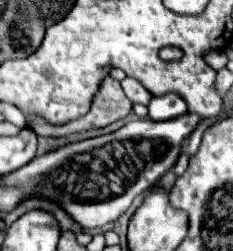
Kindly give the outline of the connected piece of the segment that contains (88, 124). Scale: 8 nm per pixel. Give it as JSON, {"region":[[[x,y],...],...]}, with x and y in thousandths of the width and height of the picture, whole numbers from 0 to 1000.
{"region":[[[455,307],[395,402],[395,434],[361,466],[292,482],[275,498],[206,498],[206,482],[180,482],[180,466],[137,466],[129,514],[180,546],[258,546],[455,506],[506,474],[532,474],[541,458],[558,458],[558,442],[567,402],[532,378],[515,331],[481,307]]]}

